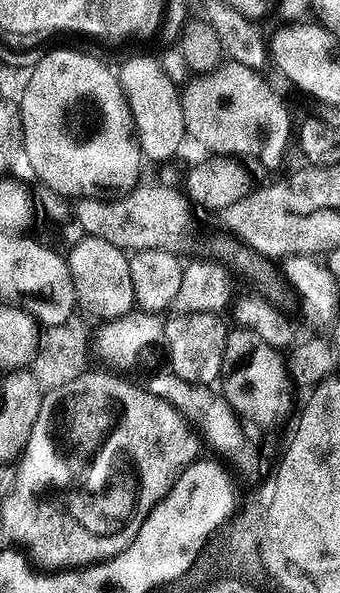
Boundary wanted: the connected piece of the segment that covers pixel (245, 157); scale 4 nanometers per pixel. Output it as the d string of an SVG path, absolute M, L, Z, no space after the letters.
M222 62L216 70L190 78L184 86L181 104L186 136L206 147L209 155L225 155L246 164L254 163L261 171L280 172L291 147L289 107L284 101L260 70Z

